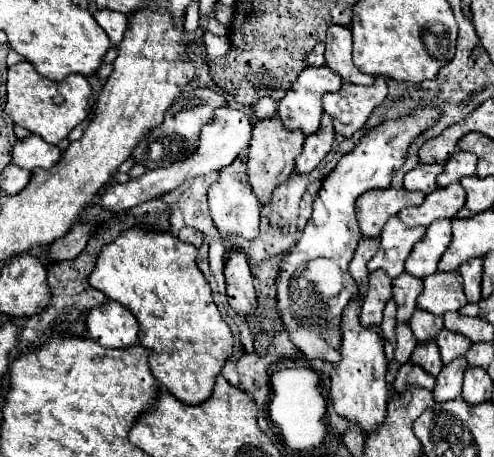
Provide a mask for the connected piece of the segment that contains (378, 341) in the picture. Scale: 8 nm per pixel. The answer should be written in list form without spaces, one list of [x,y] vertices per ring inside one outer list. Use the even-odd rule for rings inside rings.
[[[356,294],[346,310],[342,312],[342,322],[340,322],[340,362],[332,364],[330,380],[330,400],[334,404],[334,410],[344,416],[348,422],[360,426],[362,432],[372,432],[376,430],[386,416],[386,404],[388,404],[388,384],[384,380],[386,370],[388,370],[388,360],[384,356],[384,346],[382,346],[382,336],[378,334],[378,326],[362,326],[360,324],[360,306],[362,306],[362,296]]]

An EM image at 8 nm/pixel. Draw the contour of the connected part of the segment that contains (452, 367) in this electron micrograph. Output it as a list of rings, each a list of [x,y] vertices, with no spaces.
[[[464,356],[454,358],[450,364],[444,364],[440,374],[436,376],[436,386],[432,390],[436,402],[448,402],[462,392],[462,376],[468,368],[468,362]]]

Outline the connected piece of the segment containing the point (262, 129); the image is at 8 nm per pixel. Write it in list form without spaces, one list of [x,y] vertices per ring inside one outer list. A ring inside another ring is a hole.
[[[280,118],[258,120],[252,128],[250,154],[248,154],[248,182],[254,184],[254,194],[262,204],[272,196],[272,188],[282,184],[294,172],[294,160],[302,152],[304,134],[300,130],[286,130]]]

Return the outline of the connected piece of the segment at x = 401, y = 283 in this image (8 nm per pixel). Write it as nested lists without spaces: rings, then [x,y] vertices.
[[[404,272],[394,282],[394,300],[398,304],[398,322],[408,322],[412,312],[416,310],[416,298],[420,296],[424,284],[420,278]]]

